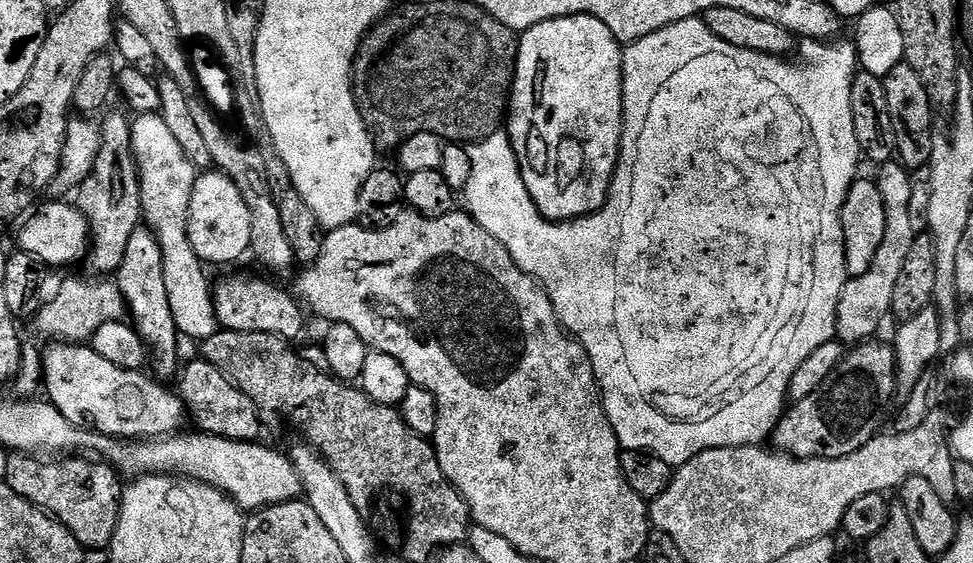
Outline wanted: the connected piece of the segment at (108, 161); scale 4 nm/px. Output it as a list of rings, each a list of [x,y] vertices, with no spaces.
[[[123,111],[111,112],[102,120],[100,149],[94,162],[94,170],[78,189],[78,207],[86,218],[90,233],[86,264],[89,264],[96,271],[93,273],[100,278],[119,270],[122,257],[126,255],[126,246],[130,242],[130,234],[134,234],[134,230],[142,224],[140,175],[132,153],[132,120]]]

